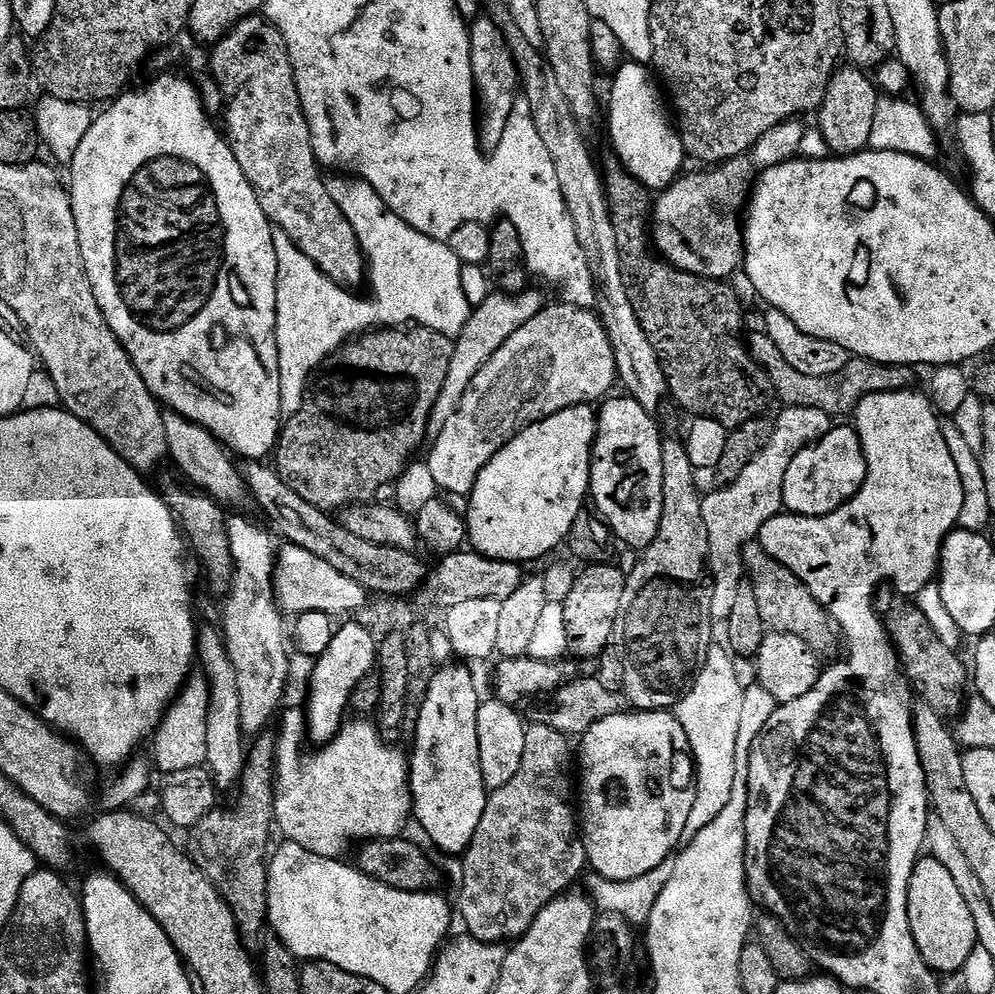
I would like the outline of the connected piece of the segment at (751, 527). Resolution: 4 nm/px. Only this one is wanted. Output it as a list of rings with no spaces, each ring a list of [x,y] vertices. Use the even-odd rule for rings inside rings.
[[[806,406],[797,408],[785,407],[784,413],[780,417],[775,417],[774,434],[770,442],[738,474],[738,478],[733,484],[726,484],[717,487],[717,492],[705,495],[702,499],[702,522],[706,522],[708,531],[708,558],[710,561],[710,583],[712,585],[712,618],[716,622],[726,622],[730,618],[730,610],[734,607],[734,598],[738,598],[738,586],[745,583],[746,573],[744,570],[744,547],[753,543],[759,537],[762,526],[770,522],[770,518],[781,515],[784,508],[784,483],[786,482],[786,470],[790,470],[790,462],[802,449],[807,448],[809,444],[816,443],[834,426],[833,417],[827,416],[822,410],[810,410]]]

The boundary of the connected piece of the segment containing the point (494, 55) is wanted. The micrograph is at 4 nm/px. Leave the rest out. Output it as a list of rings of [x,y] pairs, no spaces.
[[[484,14],[481,20],[473,19],[468,37],[470,38],[470,70],[476,87],[478,113],[476,137],[480,139],[481,149],[490,154],[502,142],[502,134],[506,134],[510,114],[521,95],[520,72],[516,68],[516,59],[512,57],[512,51],[502,30],[491,15]]]

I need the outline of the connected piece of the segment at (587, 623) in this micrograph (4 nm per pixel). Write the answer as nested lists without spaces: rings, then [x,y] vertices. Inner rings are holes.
[[[589,564],[576,577],[570,598],[564,600],[566,614],[566,642],[568,651],[577,661],[595,661],[613,643],[618,622],[618,610],[622,610],[622,590],[626,590],[625,569],[611,564]]]

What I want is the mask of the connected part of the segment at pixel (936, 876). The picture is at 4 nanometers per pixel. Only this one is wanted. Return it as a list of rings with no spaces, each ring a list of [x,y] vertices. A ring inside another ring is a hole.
[[[930,854],[917,860],[910,874],[908,917],[910,934],[914,934],[914,946],[918,946],[918,954],[922,954],[926,966],[937,974],[960,974],[970,952],[977,945],[974,917],[970,915],[966,898],[962,898],[950,870],[946,870],[946,866],[942,866],[942,862],[938,862]]]

